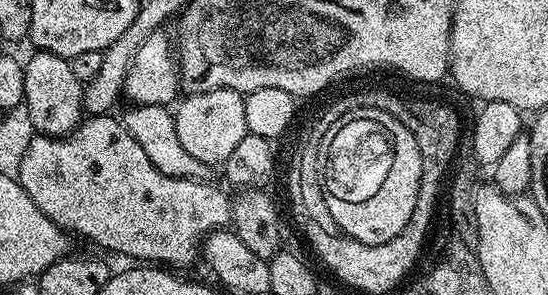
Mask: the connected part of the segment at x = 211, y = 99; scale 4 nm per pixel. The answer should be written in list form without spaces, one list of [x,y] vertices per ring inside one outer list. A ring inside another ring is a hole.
[[[214,89],[204,93],[193,93],[186,98],[188,101],[173,116],[177,135],[185,146],[185,151],[193,155],[193,159],[201,159],[201,163],[215,167],[217,163],[226,163],[229,155],[237,151],[237,143],[247,137],[245,127],[244,94],[232,89]]]

